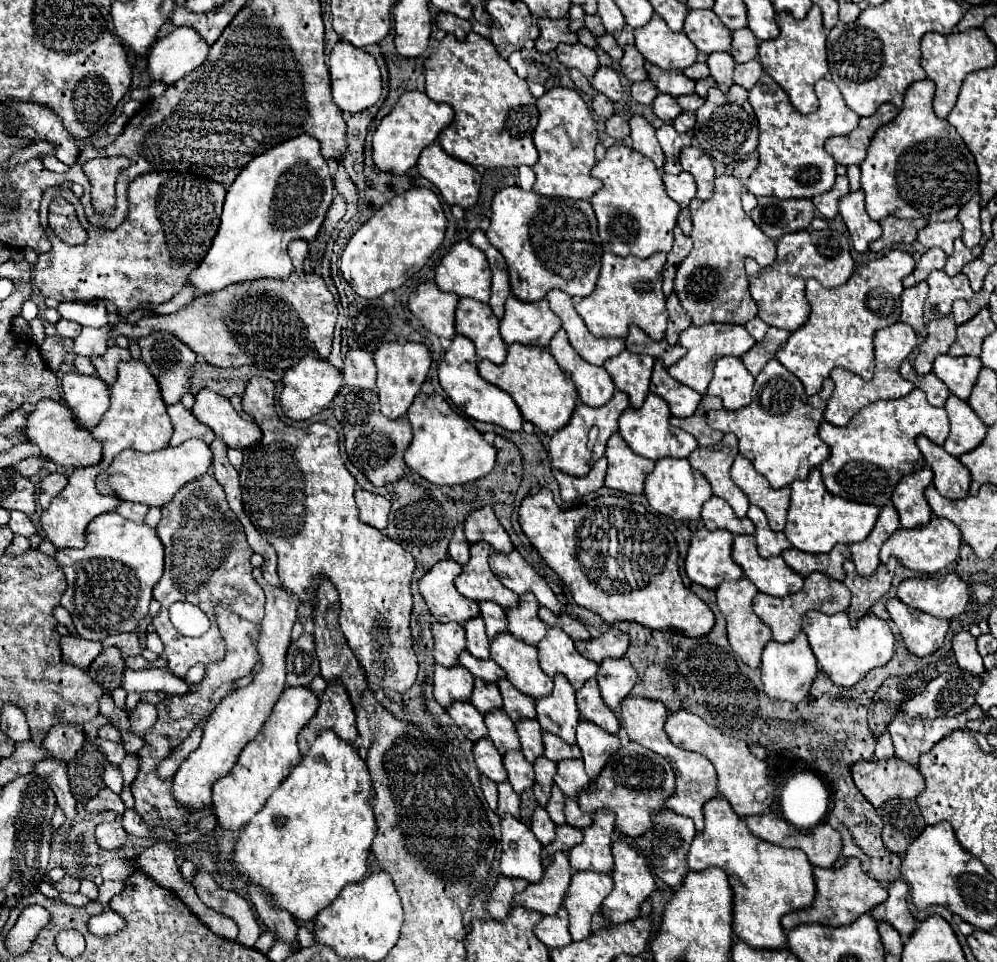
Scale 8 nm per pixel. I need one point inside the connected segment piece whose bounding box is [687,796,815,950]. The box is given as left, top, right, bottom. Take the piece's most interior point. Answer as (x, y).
(768, 881)

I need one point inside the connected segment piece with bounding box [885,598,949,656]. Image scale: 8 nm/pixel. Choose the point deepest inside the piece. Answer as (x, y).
(922, 634)

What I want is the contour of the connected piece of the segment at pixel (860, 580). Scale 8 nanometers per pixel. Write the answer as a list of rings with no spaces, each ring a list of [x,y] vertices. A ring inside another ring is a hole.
[[[845,560],[843,570],[845,570],[845,580],[843,584],[851,590],[853,594],[853,604],[855,604],[855,612],[857,616],[865,614],[869,610],[871,604],[875,604],[889,588],[891,588],[891,580],[895,574],[895,566],[897,564],[881,564],[871,576],[859,576],[855,572],[855,566],[851,560]]]

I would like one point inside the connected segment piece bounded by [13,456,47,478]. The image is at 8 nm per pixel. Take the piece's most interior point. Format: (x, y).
(31, 466)

